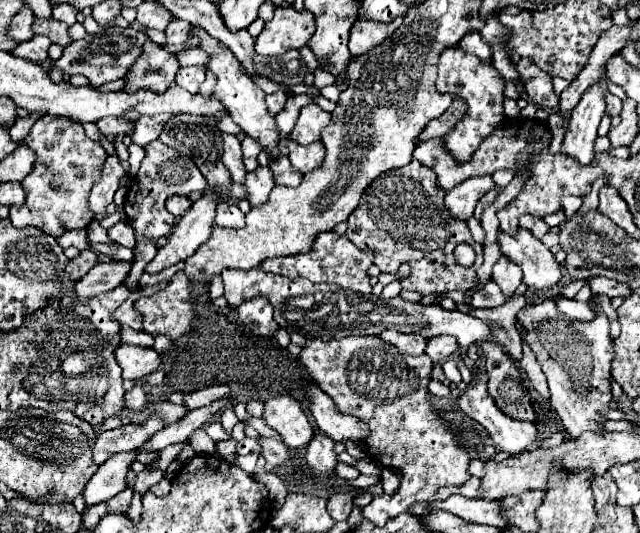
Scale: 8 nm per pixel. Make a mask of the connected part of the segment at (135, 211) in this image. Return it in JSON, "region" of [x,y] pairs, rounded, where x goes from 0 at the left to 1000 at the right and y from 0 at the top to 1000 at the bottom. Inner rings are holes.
{"region":[[[252,263],[233,266],[227,274],[227,296],[195,368],[198,417],[208,424],[211,447],[214,447],[214,465],[208,469],[214,477],[214,488],[195,529],[202,544],[208,544],[214,537],[214,525],[223,514],[223,503],[245,477],[245,462],[242,462],[245,447],[261,443],[267,435],[267,428],[273,424],[273,409],[258,394],[258,375],[267,364],[298,364],[302,356],[320,356],[320,349],[323,349],[323,338],[317,334],[317,326],[305,311],[305,304],[298,304],[298,296],[283,293],[273,278],[258,274]]]}

